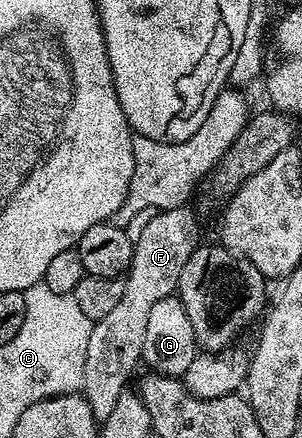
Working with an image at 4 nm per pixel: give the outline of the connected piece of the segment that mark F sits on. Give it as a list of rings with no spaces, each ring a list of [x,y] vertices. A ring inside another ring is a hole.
[[[189,206],[166,208],[154,211],[148,217],[150,220],[142,226],[141,233],[136,233],[133,241],[133,257],[124,277],[123,295],[105,317],[94,323],[91,339],[87,341],[87,359],[83,362],[81,392],[98,422],[111,418],[111,409],[119,402],[119,394],[130,385],[129,375],[142,363],[143,338],[147,338],[147,318],[151,309],[155,302],[176,293],[179,274],[183,274],[187,258],[191,258],[202,239],[201,224],[191,209]]]

